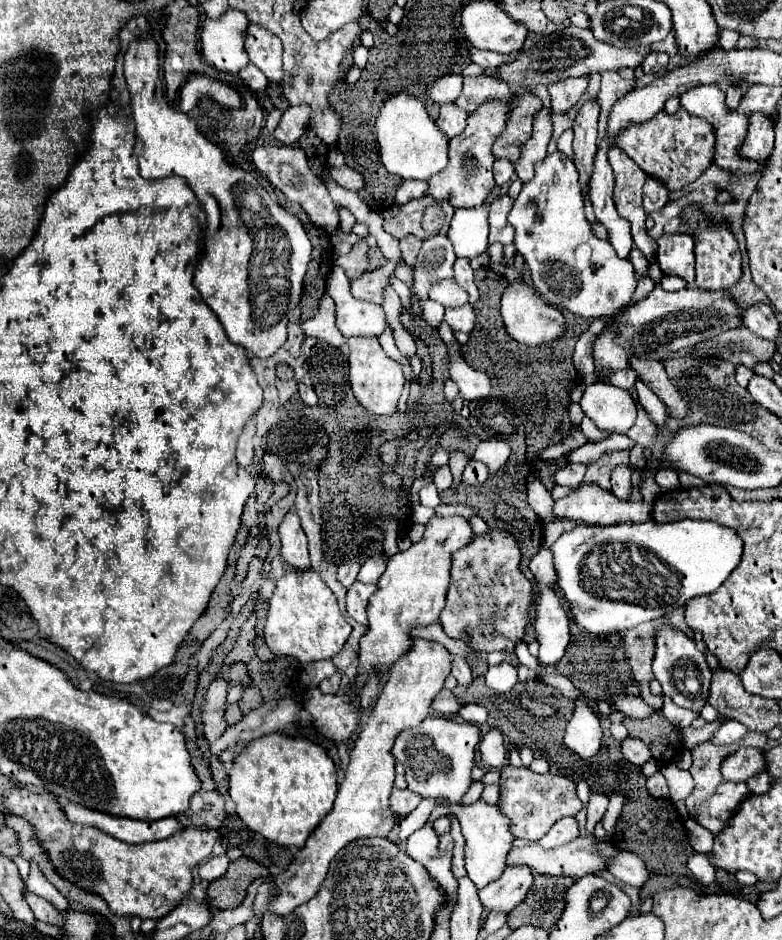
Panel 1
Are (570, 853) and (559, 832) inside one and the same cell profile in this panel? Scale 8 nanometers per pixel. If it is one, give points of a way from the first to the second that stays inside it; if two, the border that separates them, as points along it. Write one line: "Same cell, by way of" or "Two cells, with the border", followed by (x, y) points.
Two cells, with the border (536, 842), (545, 850), (560, 848), (565, 844), (570, 844), (573, 840), (576, 840), (576, 837), (579, 837), (579, 822)

